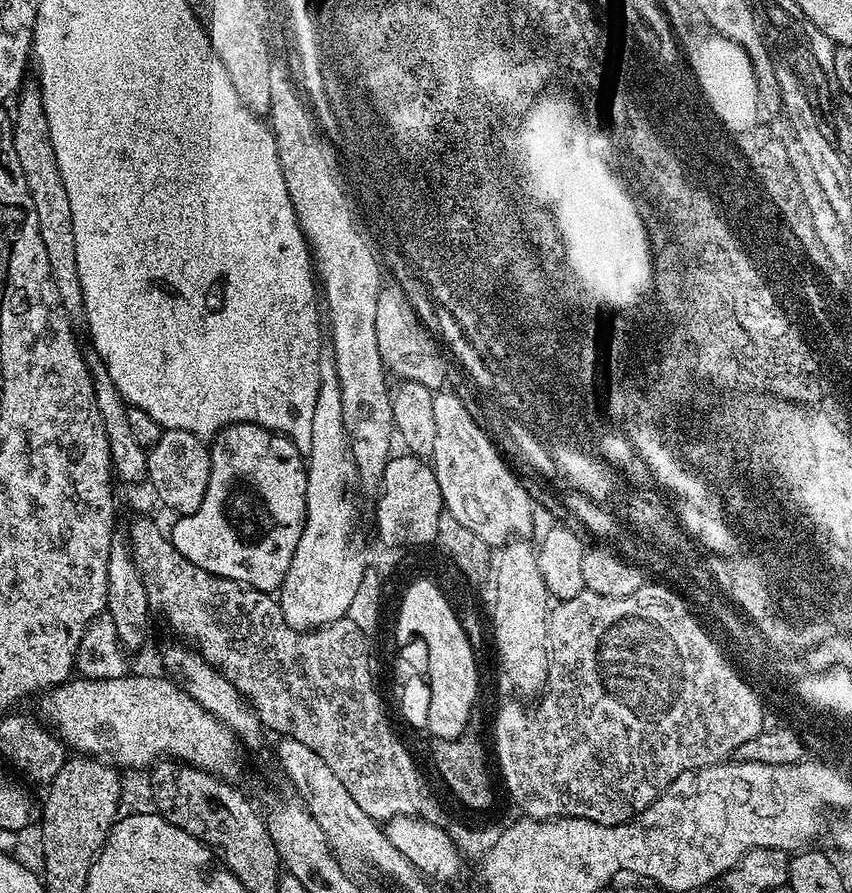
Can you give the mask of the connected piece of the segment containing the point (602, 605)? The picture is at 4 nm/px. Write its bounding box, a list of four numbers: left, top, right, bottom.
[496,583,766,826]

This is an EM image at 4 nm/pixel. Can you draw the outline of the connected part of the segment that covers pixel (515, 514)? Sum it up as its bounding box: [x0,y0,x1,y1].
[430,390,533,546]

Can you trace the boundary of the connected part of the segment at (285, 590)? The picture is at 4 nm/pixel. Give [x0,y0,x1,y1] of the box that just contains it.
[278,347,366,632]

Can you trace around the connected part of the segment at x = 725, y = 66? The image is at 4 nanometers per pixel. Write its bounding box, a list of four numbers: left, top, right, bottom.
[690,35,762,133]

